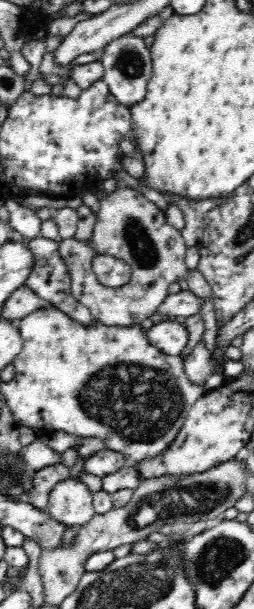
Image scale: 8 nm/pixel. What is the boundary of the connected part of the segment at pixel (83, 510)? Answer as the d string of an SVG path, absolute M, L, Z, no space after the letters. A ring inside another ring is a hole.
M76 478L59 482L50 493L48 515L61 525L84 525L95 517L93 493Z

